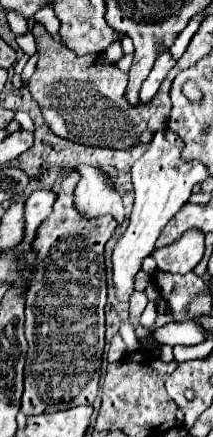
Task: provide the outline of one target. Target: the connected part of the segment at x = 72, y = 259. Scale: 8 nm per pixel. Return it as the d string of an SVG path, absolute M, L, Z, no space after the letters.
M71 170L59 186L53 212L37 230L33 248L37 250L35 276L27 288L27 306L25 306L25 338L29 344L25 360L25 392L21 398L23 414L41 414L41 412L59 412L69 410L79 404L93 404L97 396L97 382L101 374L101 354L105 346L105 300L107 300L107 280L105 280L105 262L103 250L105 242L111 238L117 228L115 220L99 216L93 220L79 218L73 206L73 190L79 182L79 174Z

